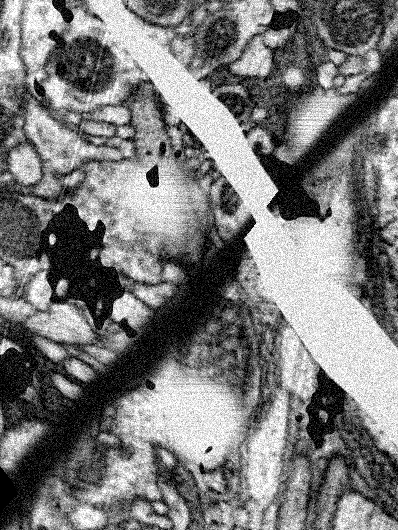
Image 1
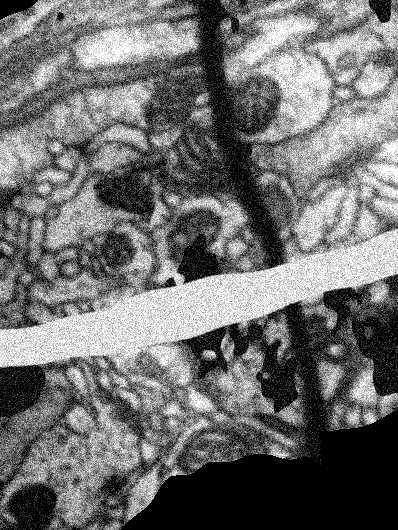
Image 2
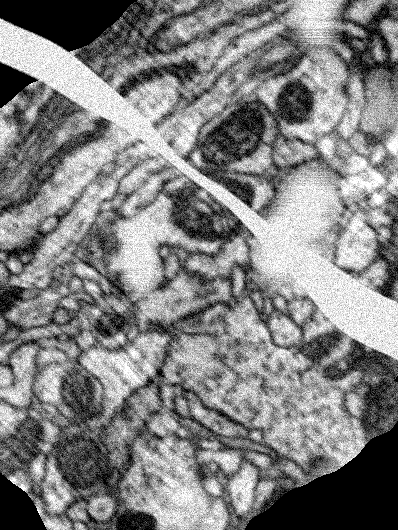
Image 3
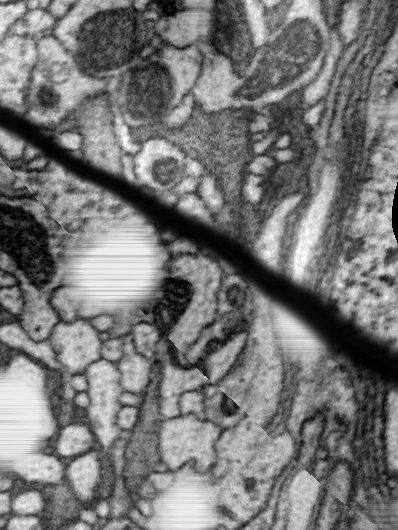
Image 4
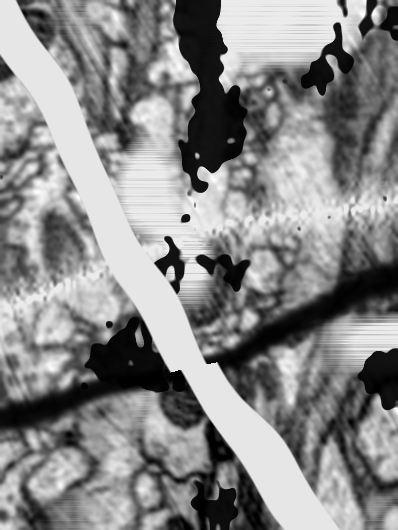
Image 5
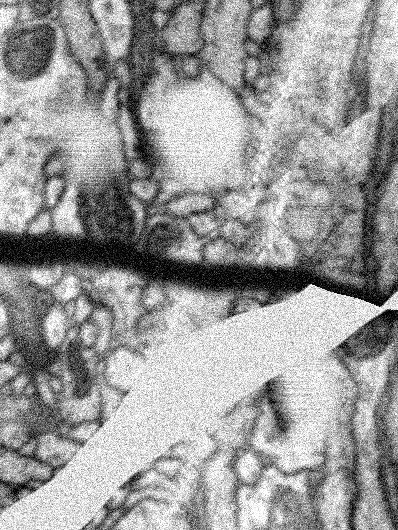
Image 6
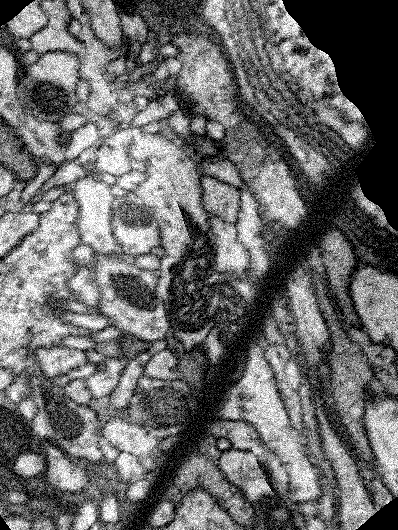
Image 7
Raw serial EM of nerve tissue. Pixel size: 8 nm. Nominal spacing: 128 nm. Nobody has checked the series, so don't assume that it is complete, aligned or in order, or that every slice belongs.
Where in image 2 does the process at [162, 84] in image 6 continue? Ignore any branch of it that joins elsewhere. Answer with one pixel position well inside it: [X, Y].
[85, 284]

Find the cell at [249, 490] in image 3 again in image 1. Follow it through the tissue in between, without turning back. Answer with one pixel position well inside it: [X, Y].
[24, 163]

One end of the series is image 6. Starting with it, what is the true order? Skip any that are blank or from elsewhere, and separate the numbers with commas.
6, 5, 2, 7, 3, 4, 1

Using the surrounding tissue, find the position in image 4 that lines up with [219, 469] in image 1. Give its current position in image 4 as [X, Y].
[249, 525]

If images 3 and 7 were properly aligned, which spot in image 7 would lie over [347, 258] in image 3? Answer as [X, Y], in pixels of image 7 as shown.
[98, 414]

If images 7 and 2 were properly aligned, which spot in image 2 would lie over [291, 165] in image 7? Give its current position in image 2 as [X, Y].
[91, 84]

